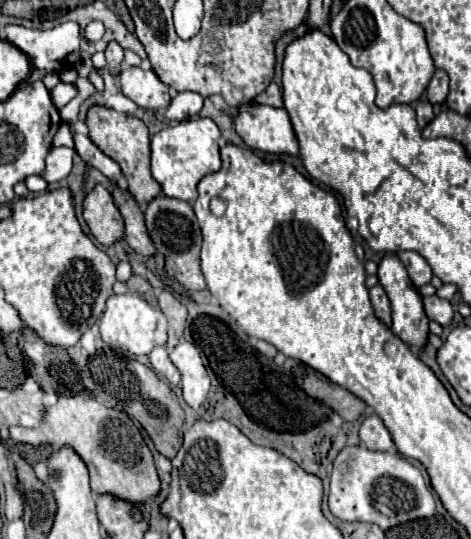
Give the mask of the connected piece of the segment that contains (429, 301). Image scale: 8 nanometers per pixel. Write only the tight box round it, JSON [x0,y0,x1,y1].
[422,294,454,326]

